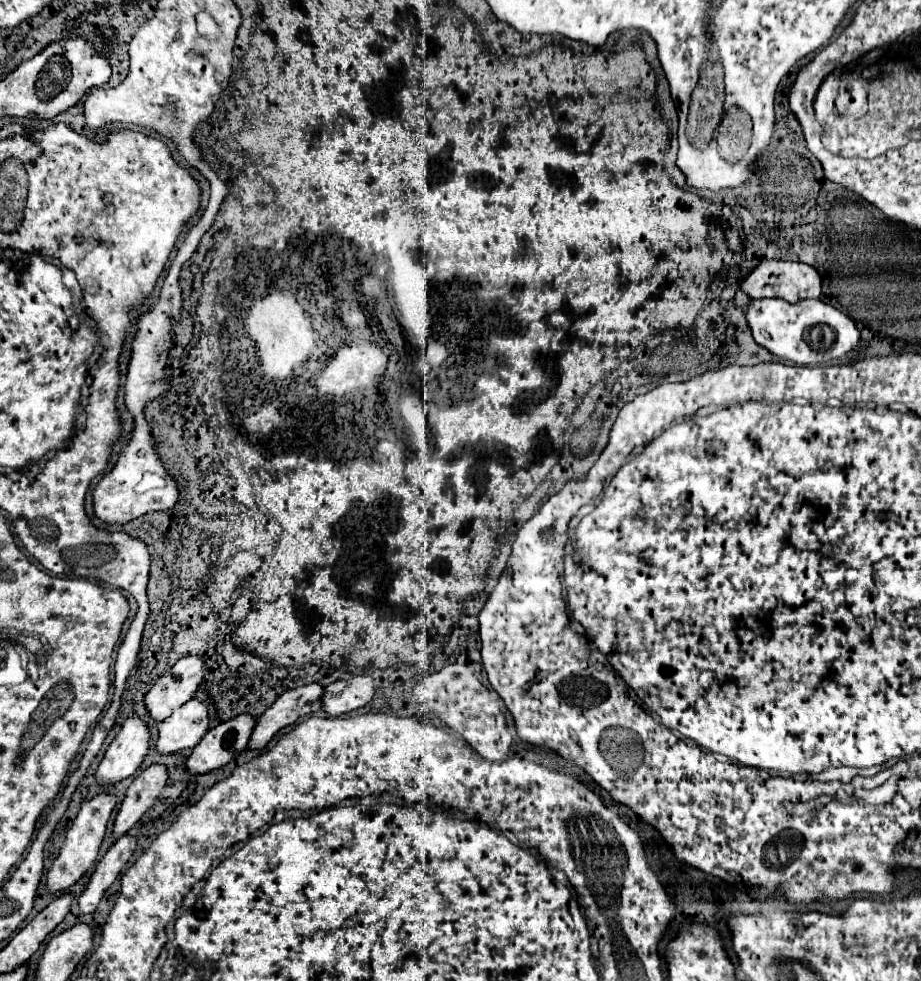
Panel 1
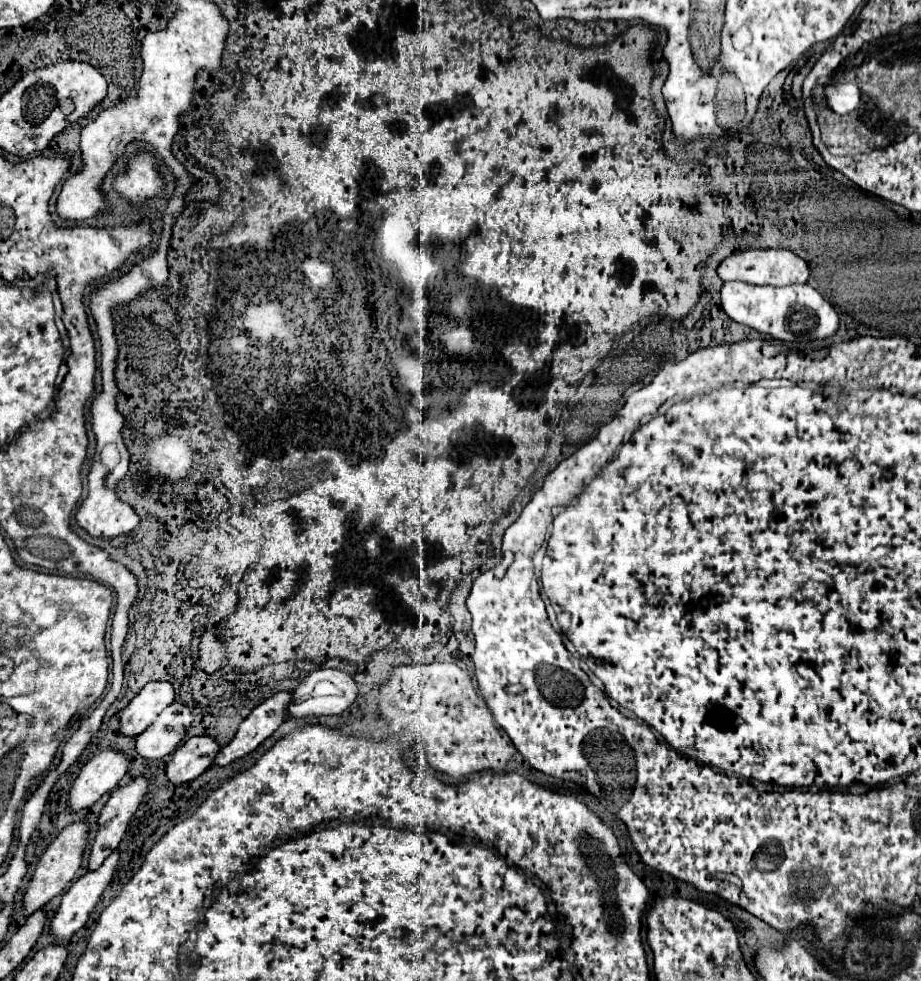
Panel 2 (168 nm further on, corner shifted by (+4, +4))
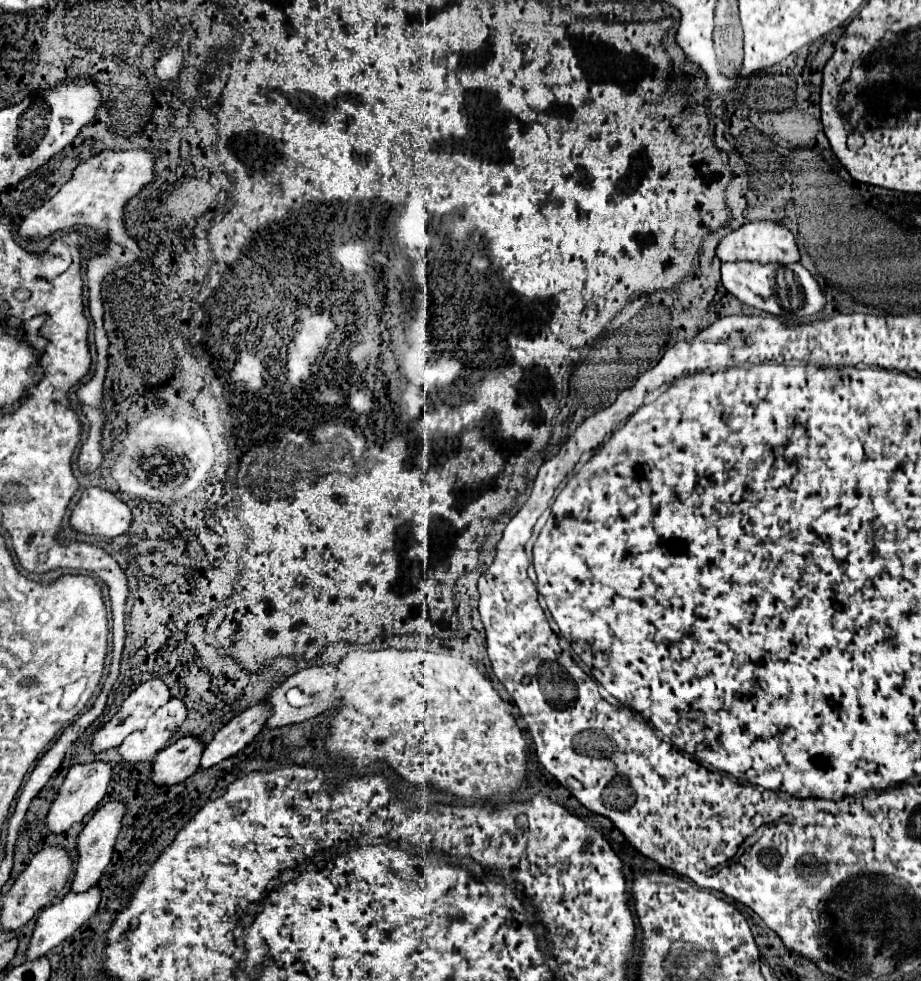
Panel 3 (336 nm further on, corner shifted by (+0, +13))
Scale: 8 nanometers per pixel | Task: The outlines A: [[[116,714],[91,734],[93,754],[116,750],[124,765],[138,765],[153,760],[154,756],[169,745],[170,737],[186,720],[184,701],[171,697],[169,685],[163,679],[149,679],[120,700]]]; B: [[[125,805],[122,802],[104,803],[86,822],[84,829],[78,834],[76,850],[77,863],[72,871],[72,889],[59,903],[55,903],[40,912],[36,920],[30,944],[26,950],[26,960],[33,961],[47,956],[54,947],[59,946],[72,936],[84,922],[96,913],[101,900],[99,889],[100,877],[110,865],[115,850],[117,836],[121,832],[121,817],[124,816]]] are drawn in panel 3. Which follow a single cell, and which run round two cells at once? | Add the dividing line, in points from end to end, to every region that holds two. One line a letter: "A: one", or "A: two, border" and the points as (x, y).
A: two, border (171, 698), (145, 722), (142, 728), (133, 731), (116, 749)
B: two, border (97, 884), (92, 885), (83, 892), (70, 891)

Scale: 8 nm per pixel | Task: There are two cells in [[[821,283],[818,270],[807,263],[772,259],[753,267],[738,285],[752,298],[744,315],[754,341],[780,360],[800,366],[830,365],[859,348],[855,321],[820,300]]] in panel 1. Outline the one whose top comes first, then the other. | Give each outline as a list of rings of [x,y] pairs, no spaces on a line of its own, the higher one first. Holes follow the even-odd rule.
[[[762,260],[739,282],[740,289],[752,299],[780,298],[788,303],[821,298],[822,279],[815,267],[787,260]]]
[[[780,298],[751,299],[744,309],[744,315],[754,341],[786,363],[830,365],[832,361],[859,348],[860,331],[855,321],[820,299],[796,303],[788,303]]]

